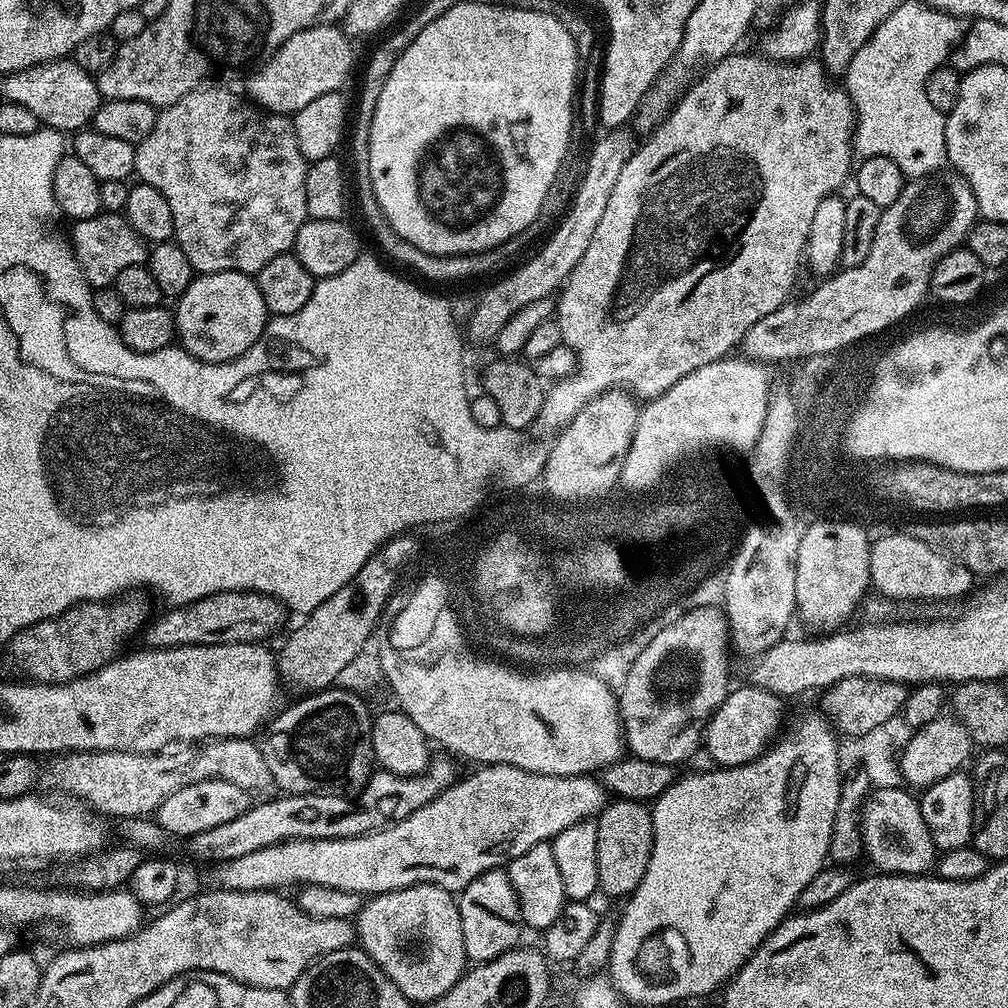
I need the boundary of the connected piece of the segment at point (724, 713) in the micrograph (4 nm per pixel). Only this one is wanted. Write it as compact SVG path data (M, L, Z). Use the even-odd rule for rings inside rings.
M733 687L722 706L718 706L716 713L708 719L708 727L704 729L702 737L702 748L703 751L708 751L713 765L737 768L748 764L767 752L773 741L781 735L782 725L785 723L785 701L764 688L747 687Z

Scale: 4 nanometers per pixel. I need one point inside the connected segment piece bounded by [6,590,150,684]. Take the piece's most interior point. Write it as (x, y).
(88, 636)

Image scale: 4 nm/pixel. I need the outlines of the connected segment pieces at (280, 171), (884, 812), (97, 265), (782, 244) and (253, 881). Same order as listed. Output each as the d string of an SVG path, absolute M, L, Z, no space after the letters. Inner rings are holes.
M205 86L186 94L178 102L174 102L170 107L163 109L157 115L154 130L150 132L141 144L135 145L136 157L134 166L135 175L139 183L154 186L162 198L170 205L170 214L174 214L174 230L172 235L174 243L190 258L190 266L193 273L203 274L206 272L246 272L255 274L266 266L273 258L278 258L278 254L292 252L296 247L298 230L303 226L304 221L309 219L306 210L306 174L308 173L309 161L304 159L302 150L298 150L298 138L292 129L291 119L287 115L278 112L265 112L257 105L249 102L243 95L235 96L232 92L227 92L224 86Z
M900 788L875 789L865 800L861 812L865 857L885 875L925 875L935 867L938 849L922 817L919 799L911 791Z
M104 212L94 218L75 221L71 225L70 243L76 254L76 261L93 289L115 285L118 274L130 266L144 264L148 259L149 245L128 225L123 215Z
M740 50L733 55L722 58L719 62L713 64L711 68L707 69L685 91L684 95L676 101L671 111L655 125L654 131L656 133L645 144L643 141L630 158L630 162L626 162L621 176L618 178L618 182L610 194L610 203L606 205L606 211L603 212L602 218L598 221L598 230L594 230L594 238L590 238L590 246L586 246L586 254L582 254L578 266L574 266L574 270L569 274L568 279L564 281L558 292L560 301L558 299L555 301L554 319L556 325L560 327L561 341L570 350L574 350L574 354L576 355L576 368L572 371L572 375L567 376L565 380L555 381L545 391L544 405L540 411L540 419L538 421L539 427L552 428L551 430L564 428L574 418L574 414L578 414L578 410L582 410L582 406L586 406L595 396L600 396L603 392L623 390L625 392L631 392L633 397L639 398L641 401L650 401L655 396L660 396L666 390L670 390L670 386L674 386L674 382L686 378L686 374L694 374L694 370L698 370L698 366L710 366L710 362L718 362L719 360L725 359L735 349L732 347L735 344L737 347L743 341L746 330L750 330L750 326L754 326L754 322L759 322L762 318L766 318L766 314L774 314L774 310L778 310L781 306L787 304L793 295L792 287L796 284L796 271L802 268L806 238L810 234L810 222L814 222L814 214L818 211L818 202L822 202L822 198L839 193L841 191L840 187L847 180L849 183L850 173L854 168L854 159L852 160L852 156L854 157L855 130L856 111L852 105L852 100L848 97L847 91L839 83L834 82L833 77L824 71L824 66L820 63L819 59L809 58L799 62L781 62L778 60L769 60L760 54L757 54L757 56L747 56L744 50Z
M490 764L477 767L472 771L476 772L470 773L465 780L464 777L457 779L455 784L451 784L445 792L435 796L426 806L414 810L414 814L410 814L394 824L378 828L375 832L367 832L354 838L286 840L282 844L271 844L262 850L254 850L254 854L246 854L242 858L213 863L209 867L212 869L208 872L207 887L212 890L221 888L231 892L266 892L269 890L288 890L284 888L290 887L291 884L296 884L295 886L317 884L318 886L334 886L334 890L350 890L351 892L357 892L362 897L371 898L382 892L393 892L399 888L409 888L415 884L436 884L438 887L446 889L447 892L459 894L463 892L466 886L470 886L470 882L474 882L474 878L486 874L491 868L503 869L514 858L518 858L518 854L526 854L526 850L530 850L530 846L551 842L555 836L562 834L562 830L566 830L566 826L574 826L574 822L582 822L599 816L605 804L609 803L610 800L609 793L604 790L604 785L592 774L587 776L547 776L546 774L534 774L521 768L515 768L512 764Z

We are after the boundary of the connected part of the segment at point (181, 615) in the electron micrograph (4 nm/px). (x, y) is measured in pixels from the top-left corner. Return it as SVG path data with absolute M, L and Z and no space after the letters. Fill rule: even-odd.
M219 592L213 596L207 596L201 600L195 600L192 604L172 606L160 617L151 621L147 629L149 645L152 648L177 648L180 644L254 644L267 641L271 632L280 628L284 620L285 605L272 596L262 592Z

